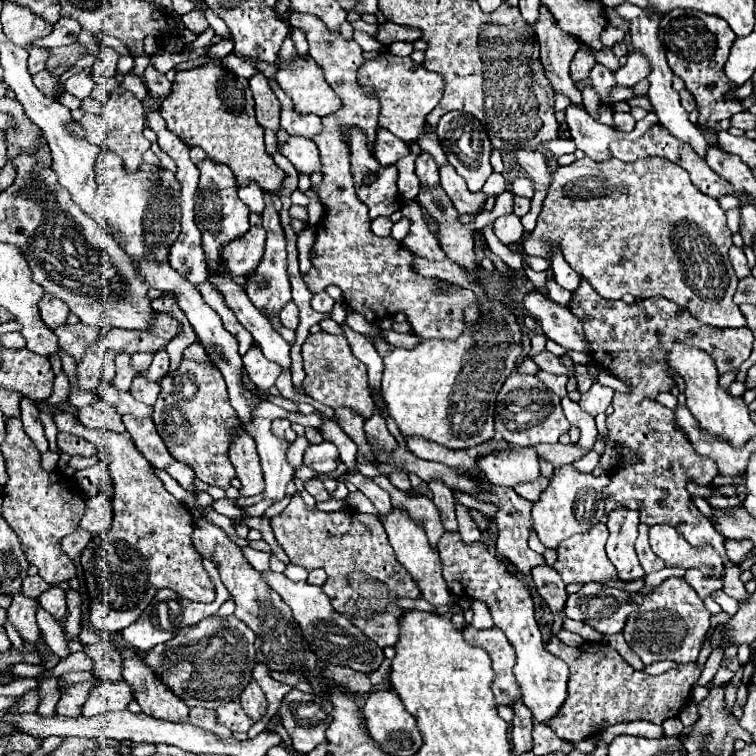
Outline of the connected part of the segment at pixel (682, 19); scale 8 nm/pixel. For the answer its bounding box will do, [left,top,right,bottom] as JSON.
[659,10,743,132]

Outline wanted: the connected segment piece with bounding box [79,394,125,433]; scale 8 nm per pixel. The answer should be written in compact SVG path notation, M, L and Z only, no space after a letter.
M95 394L95 400L89 406L79 408L79 420L91 429L108 429L117 433L125 431L121 416L111 410L111 406Z

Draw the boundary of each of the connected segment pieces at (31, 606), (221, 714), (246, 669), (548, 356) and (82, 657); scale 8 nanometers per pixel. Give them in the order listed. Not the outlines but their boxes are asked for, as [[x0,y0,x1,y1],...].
[[7,590,39,644],[217,702,253,732],[143,616,255,708],[533,350,573,376],[41,652,95,678]]

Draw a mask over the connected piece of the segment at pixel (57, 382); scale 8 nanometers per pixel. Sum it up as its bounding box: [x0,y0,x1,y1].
[35,371,70,405]

